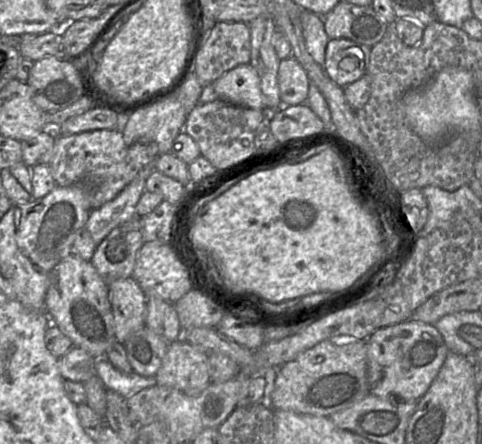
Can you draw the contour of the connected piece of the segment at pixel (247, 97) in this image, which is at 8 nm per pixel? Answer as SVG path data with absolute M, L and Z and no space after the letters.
M250 63L236 66L212 84L219 99L237 106L264 110L260 79Z

